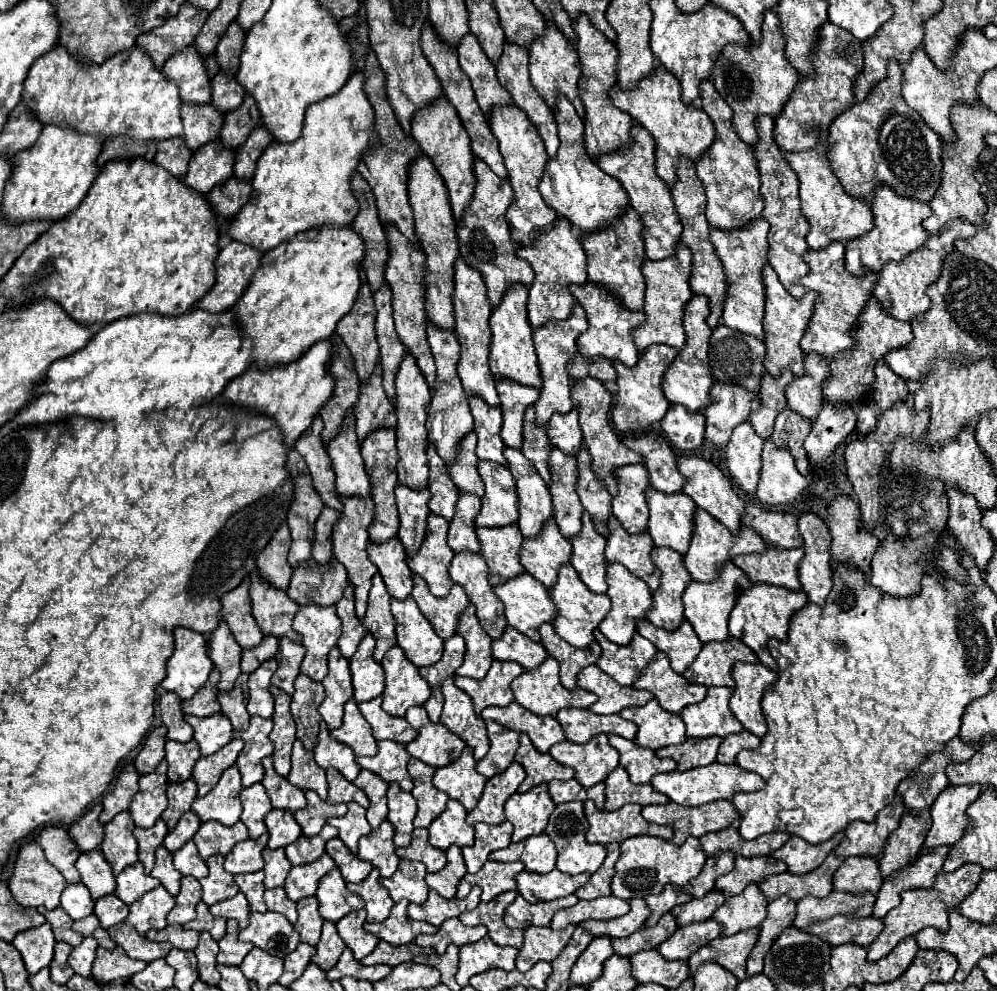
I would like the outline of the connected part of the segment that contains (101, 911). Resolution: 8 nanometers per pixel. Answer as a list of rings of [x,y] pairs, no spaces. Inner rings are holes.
[[[105,895],[95,901],[95,915],[103,929],[109,929],[121,921],[125,921],[129,907],[117,895]]]

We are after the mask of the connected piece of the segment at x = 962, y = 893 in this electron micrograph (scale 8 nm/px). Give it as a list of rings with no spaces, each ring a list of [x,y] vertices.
[[[967,863],[963,867],[959,867],[957,871],[953,873],[939,873],[937,879],[935,879],[935,887],[931,891],[927,889],[911,889],[911,891],[905,891],[903,897],[901,897],[901,905],[891,909],[887,913],[887,917],[883,919],[885,923],[885,929],[881,931],[881,935],[875,939],[875,943],[869,945],[869,953],[867,953],[867,961],[879,961],[883,957],[887,957],[897,945],[899,941],[907,939],[907,937],[913,937],[915,933],[919,933],[923,927],[935,927],[939,929],[941,933],[949,929],[949,923],[947,923],[947,917],[949,917],[949,911],[955,911],[959,909],[961,901],[977,889],[979,885],[979,879],[981,879],[981,865],[973,865],[973,863]]]

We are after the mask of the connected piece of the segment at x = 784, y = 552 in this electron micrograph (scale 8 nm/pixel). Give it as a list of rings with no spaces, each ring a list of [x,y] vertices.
[[[767,547],[763,553],[735,557],[733,563],[749,577],[751,583],[767,583],[791,591],[801,591],[801,583],[799,583],[801,559],[803,559],[803,549]]]

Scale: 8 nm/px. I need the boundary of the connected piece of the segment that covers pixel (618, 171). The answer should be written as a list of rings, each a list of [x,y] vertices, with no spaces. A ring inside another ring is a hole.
[[[639,125],[633,127],[631,131],[635,135],[631,149],[625,149],[623,153],[613,153],[611,157],[599,157],[597,165],[623,185],[623,189],[629,195],[631,207],[641,217],[641,221],[645,225],[643,237],[645,237],[647,259],[661,261],[661,259],[671,257],[677,251],[679,239],[681,239],[681,221],[679,221],[675,205],[673,205],[671,189],[655,173],[655,139],[647,131],[643,131],[643,127],[639,127]]]

